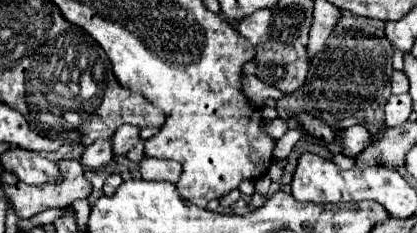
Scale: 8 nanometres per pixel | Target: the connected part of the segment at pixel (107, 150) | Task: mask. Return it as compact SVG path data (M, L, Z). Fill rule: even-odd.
M103 140L103 142L97 142L97 144L91 144L85 154L83 154L83 164L87 168L101 168L101 166L107 166L113 158L113 142L111 140Z

